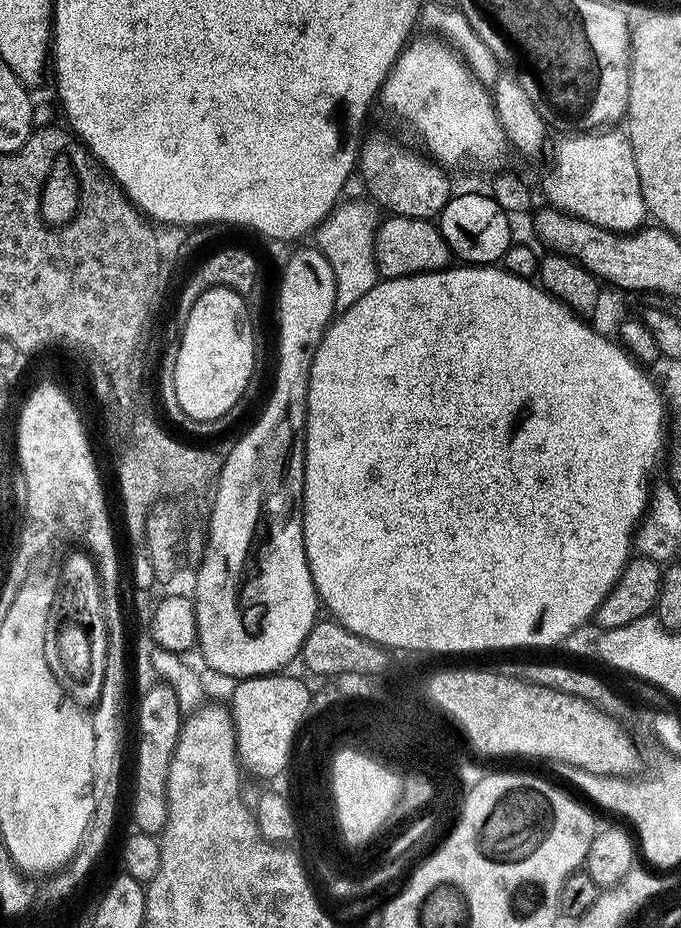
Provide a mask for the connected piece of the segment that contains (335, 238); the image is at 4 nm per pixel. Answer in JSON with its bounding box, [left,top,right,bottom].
[314,202,380,313]

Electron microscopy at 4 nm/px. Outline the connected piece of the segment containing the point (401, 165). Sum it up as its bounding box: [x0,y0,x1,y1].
[358,136,454,221]

